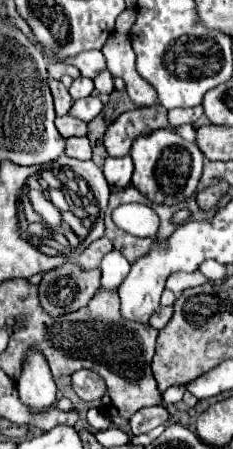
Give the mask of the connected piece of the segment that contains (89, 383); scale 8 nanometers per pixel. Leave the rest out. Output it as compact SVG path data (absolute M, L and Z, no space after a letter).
M77 370L73 376L73 390L81 400L99 400L105 396L105 382L93 370Z

